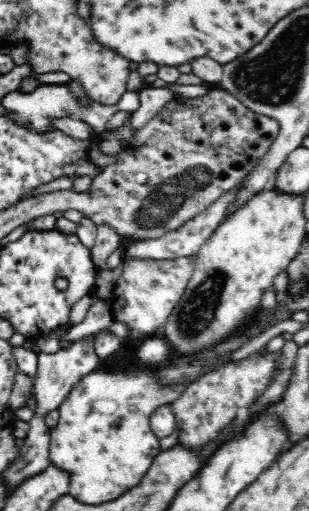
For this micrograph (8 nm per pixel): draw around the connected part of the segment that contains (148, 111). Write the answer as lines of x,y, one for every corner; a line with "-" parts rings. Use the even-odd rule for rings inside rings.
169,84
163,88
145,85
139,89
138,95
140,107
135,112
132,112
129,122
131,138
163,108
166,102
174,98
173,93
169,89

